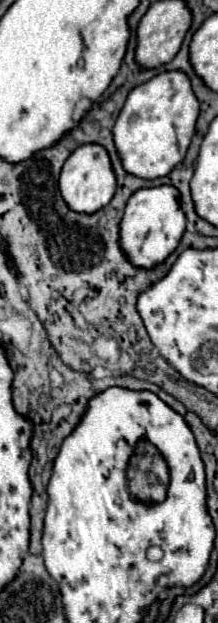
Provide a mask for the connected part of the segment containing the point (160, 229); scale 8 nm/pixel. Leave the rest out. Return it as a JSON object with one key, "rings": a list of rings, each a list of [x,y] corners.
{"rings":[[[170,185],[136,191],[128,203],[120,223],[120,247],[130,265],[140,269],[154,269],[162,265],[178,247],[186,229],[186,215],[178,203],[178,191]]]}

